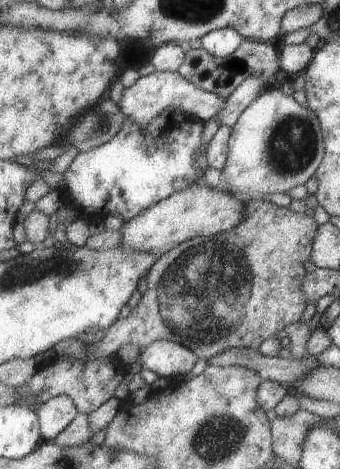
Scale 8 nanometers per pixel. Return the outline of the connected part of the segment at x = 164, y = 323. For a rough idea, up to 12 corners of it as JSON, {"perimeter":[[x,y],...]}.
{"perimeter":[[245,197],[169,247],[86,362],[125,343],[208,360],[301,321],[320,225]]}

